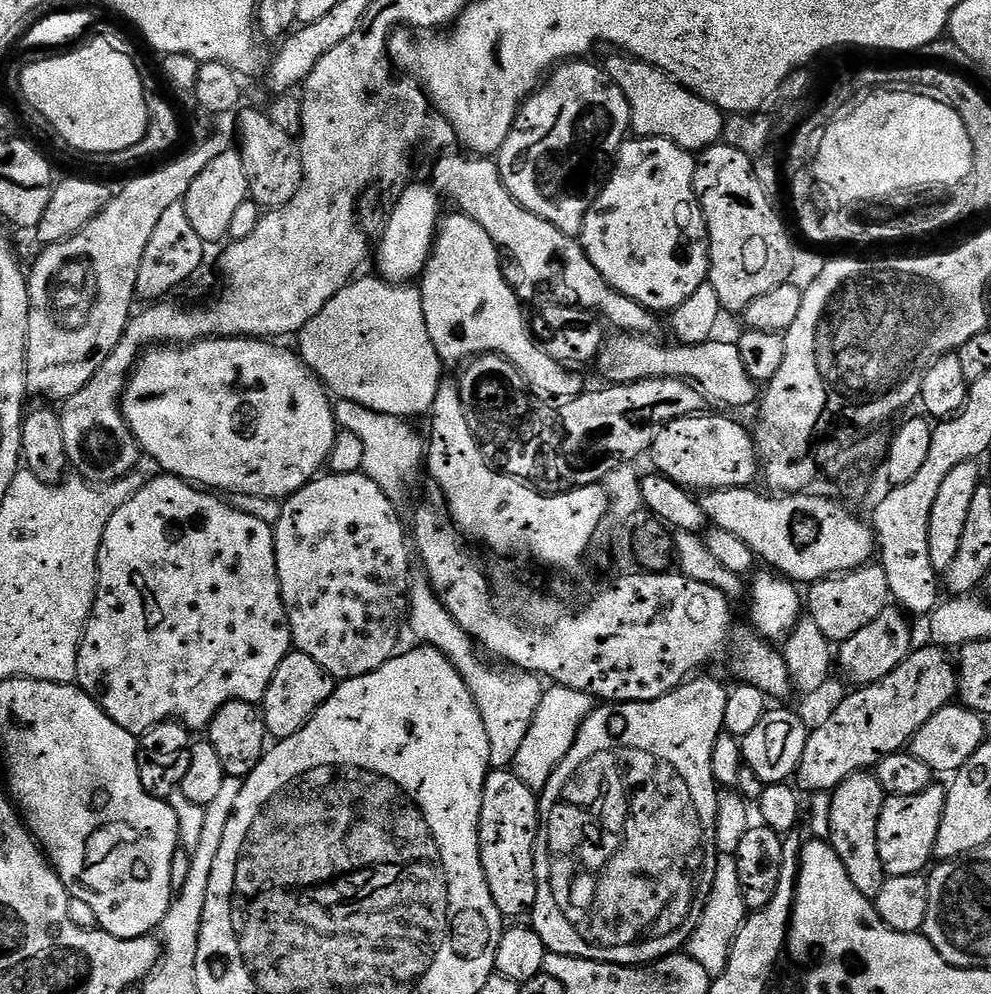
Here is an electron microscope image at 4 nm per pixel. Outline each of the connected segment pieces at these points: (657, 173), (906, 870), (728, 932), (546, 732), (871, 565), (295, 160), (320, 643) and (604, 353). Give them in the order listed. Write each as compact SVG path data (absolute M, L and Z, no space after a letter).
M646 136L643 138L629 138L620 147L620 153L616 155L614 167L609 175L608 182L600 191L599 198L593 202L592 208L586 214L584 225L579 234L579 241L584 245L584 252L594 262L598 274L606 278L606 282L614 290L626 294L626 298L634 298L643 308L650 308L657 314L671 314L700 286L705 284L708 278L708 223L704 221L704 212L700 208L700 198L696 194L696 165L697 157L684 148L679 148L674 142L662 139L661 136Z
M933 786L922 790L922 794L888 796L885 799L878 818L878 856L882 858L888 876L915 876L933 863L938 826L942 826L942 810L947 797L943 787Z
M717 855L716 873L712 881L712 892L707 902L703 904L702 918L695 921L692 929L692 937L686 945L687 955L702 966L709 976L715 978L726 970L726 962L730 962L730 950L734 946L734 938L738 938L738 930L744 925L748 917L749 908L744 905L742 898L742 886L738 882L738 866L735 855Z
M552 686L544 693L544 697L538 702L538 710L534 714L534 722L530 724L530 731L522 742L521 749L510 765L526 786L533 790L543 790L550 782L550 774L554 774L556 767L570 754L570 746L580 733L582 722L592 713L594 701L590 694L582 694L582 690L570 690Z
M869 562L862 568L855 568L852 572L816 581L806 592L806 612L810 619L818 625L818 630L822 630L822 634L826 634L829 642L843 642L854 634L858 634L858 630L862 630L862 626L870 626L870 622L874 622L874 618L878 618L878 614L882 614L882 610L889 607L891 594L886 570L880 567L879 563Z
M246 108L235 119L237 118L236 128L240 131L238 148L248 170L248 191L251 199L255 200L261 209L281 208L292 201L304 177L300 145L297 137L286 134L286 130L281 130L279 126L274 126L267 111L259 112L256 108Z
M363 471L321 475L287 497L283 505L282 518L274 525L276 565L295 651L310 654L337 682L378 670L397 655L400 627L405 627L410 611L414 565L408 557L410 536L404 533L397 505Z
M616 334L605 343L605 346L602 351L600 351L600 355L598 357L598 365L600 364L600 372L605 376L607 383L609 385L614 384L633 384L634 382L638 382L639 380L653 380L654 378L658 378L661 376L662 378L674 378L675 380L686 380L696 385L697 388L700 389L701 392L704 393L705 397L709 401L712 400L716 404L725 404L728 408L744 408L747 404L755 405L758 400L758 381L754 378L750 378L750 374L746 374L746 366L742 363L742 354L738 350L738 346L735 342L729 342L727 344L724 340L718 340L719 338L711 338L705 341L704 344L684 344L679 342L671 342L672 344L659 344L656 341L656 338L649 338L647 336L634 336L631 334Z

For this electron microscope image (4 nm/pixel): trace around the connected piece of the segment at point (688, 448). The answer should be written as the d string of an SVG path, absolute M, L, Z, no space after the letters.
M687 416L663 425L652 437L650 457L656 463L655 471L670 478L682 488L695 490L697 493L713 491L717 488L746 488L755 485L762 472L760 454L756 451L753 433L748 432L736 420L728 416Z

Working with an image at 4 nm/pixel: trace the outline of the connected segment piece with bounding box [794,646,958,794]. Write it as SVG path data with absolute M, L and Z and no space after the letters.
M939 646L917 647L886 678L876 684L865 684L857 687L817 728L808 733L806 750L802 750L800 767L796 769L795 783L805 793L831 793L843 780L850 778L855 772L875 769L884 757L895 752L905 751L911 745L914 734L938 710L949 707L958 696L958 672L947 651Z

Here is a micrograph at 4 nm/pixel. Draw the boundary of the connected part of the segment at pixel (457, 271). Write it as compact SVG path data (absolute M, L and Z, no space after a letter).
M445 215L441 219L436 242L432 245L432 255L428 258L428 265L424 267L422 279L418 284L422 294L422 314L426 314L426 330L430 330L430 342L434 342L434 350L441 361L445 365L456 364L459 360L464 362L469 358L495 354L511 364L521 377L526 378L529 389L544 388L545 397L571 398L580 395L585 391L586 384L576 373L579 371L550 358L550 354L532 337L532 332L528 329L528 320L520 309L520 300L516 297L515 290L504 281L504 272L500 269L502 252L496 247L496 241L492 240L490 234L486 234L486 230L482 230L482 226L478 226L478 222L474 222L469 216L455 215Z

